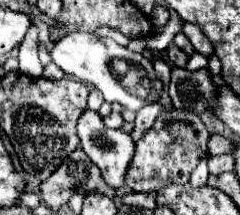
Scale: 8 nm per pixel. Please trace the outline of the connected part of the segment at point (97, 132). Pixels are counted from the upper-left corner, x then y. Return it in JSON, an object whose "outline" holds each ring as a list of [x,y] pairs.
{"outline":[[[85,109],[83,115],[79,117],[79,123],[77,123],[77,137],[81,141],[81,149],[85,151],[85,155],[101,169],[103,173],[103,179],[109,187],[113,189],[119,189],[123,187],[123,177],[125,177],[125,171],[127,171],[127,165],[133,157],[133,139],[127,131],[123,129],[109,129],[105,123],[103,123],[103,117],[97,113],[97,111],[91,111],[91,109]]]}

